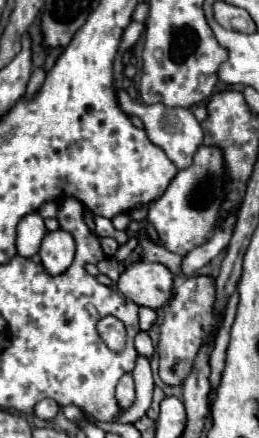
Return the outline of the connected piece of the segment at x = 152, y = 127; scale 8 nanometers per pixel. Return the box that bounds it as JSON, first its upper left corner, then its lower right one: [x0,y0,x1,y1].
[117,89,204,170]

